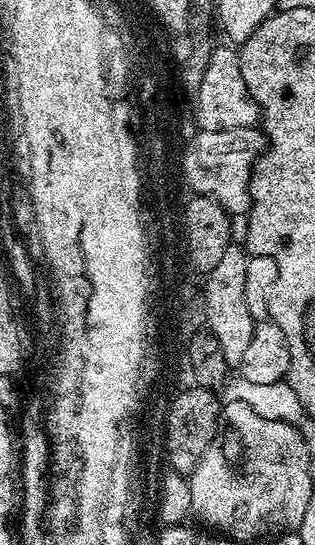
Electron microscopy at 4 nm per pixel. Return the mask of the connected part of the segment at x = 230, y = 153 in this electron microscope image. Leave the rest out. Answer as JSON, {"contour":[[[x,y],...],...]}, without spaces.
{"contour":[[[255,126],[232,128],[218,132],[201,131],[199,139],[195,139],[190,143],[189,151],[180,156],[180,170],[183,182],[186,184],[187,189],[189,187],[189,192],[197,195],[211,195],[214,201],[218,201],[218,205],[222,205],[222,209],[228,211],[229,216],[236,214],[247,215],[248,208],[252,202],[248,192],[248,186],[252,180],[252,169],[256,166],[256,160],[260,158],[265,147],[264,132]]]}

